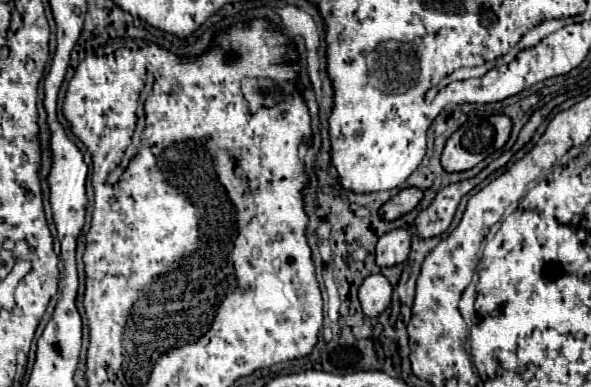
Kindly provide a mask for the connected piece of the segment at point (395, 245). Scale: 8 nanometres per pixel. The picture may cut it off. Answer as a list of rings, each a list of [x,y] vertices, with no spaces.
[[[393,229],[381,235],[375,249],[375,263],[379,267],[391,267],[391,265],[403,263],[409,255],[409,243],[411,243],[411,237],[405,229]]]

